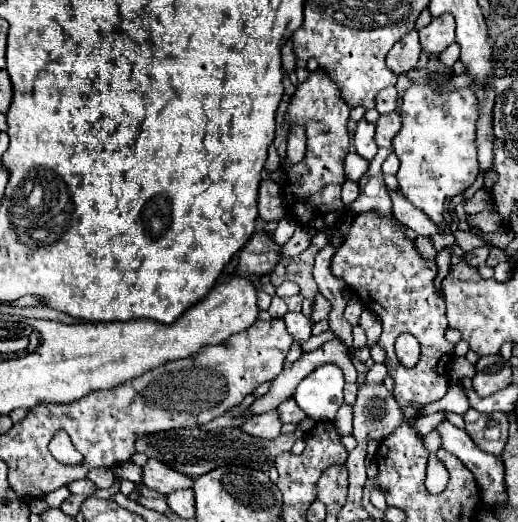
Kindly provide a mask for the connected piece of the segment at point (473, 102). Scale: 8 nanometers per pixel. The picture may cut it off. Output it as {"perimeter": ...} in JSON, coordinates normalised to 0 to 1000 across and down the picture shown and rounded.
{"perimeter":[[[793,161],[774,192],[778,241],[759,264],[759,291],[774,310],[766,330],[770,364],[801,398],[817,402],[855,448],[871,448],[859,418],[863,387],[894,372],[921,341],[913,226],[921,226],[921,188],[913,188],[905,169],[844,180],[836,165]]]}

